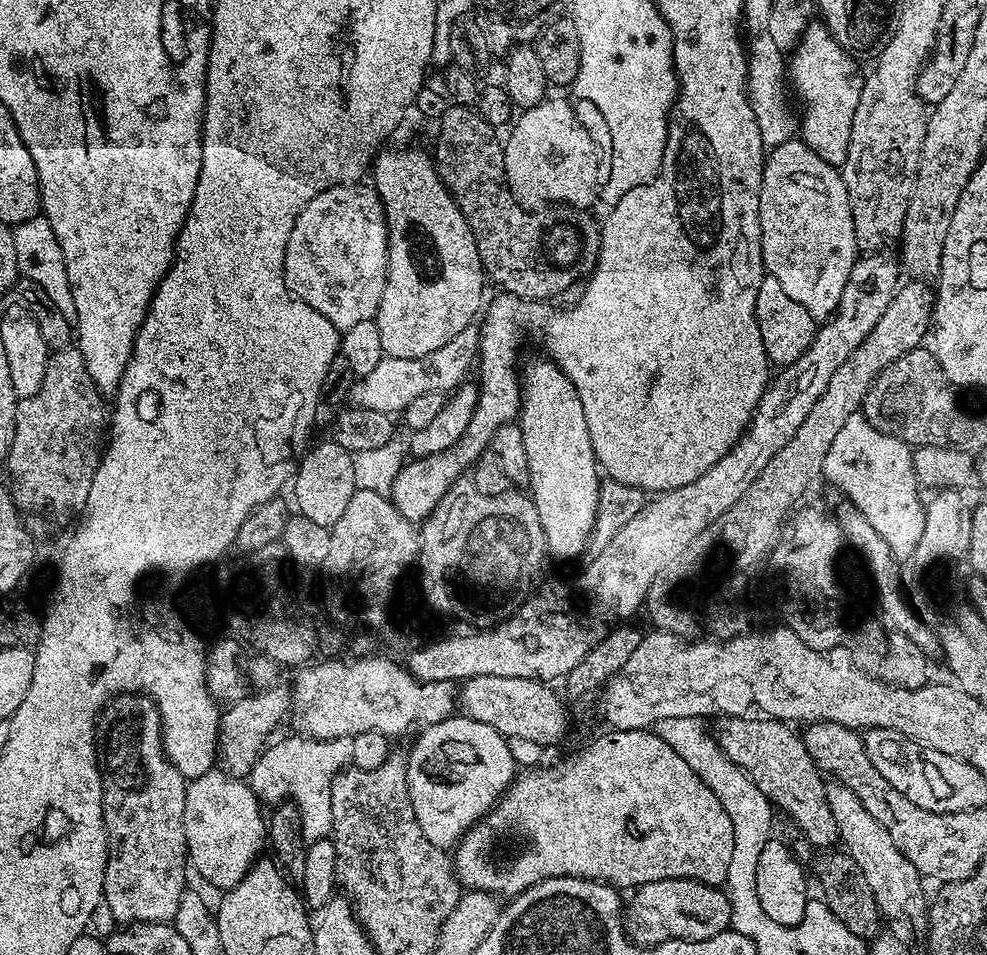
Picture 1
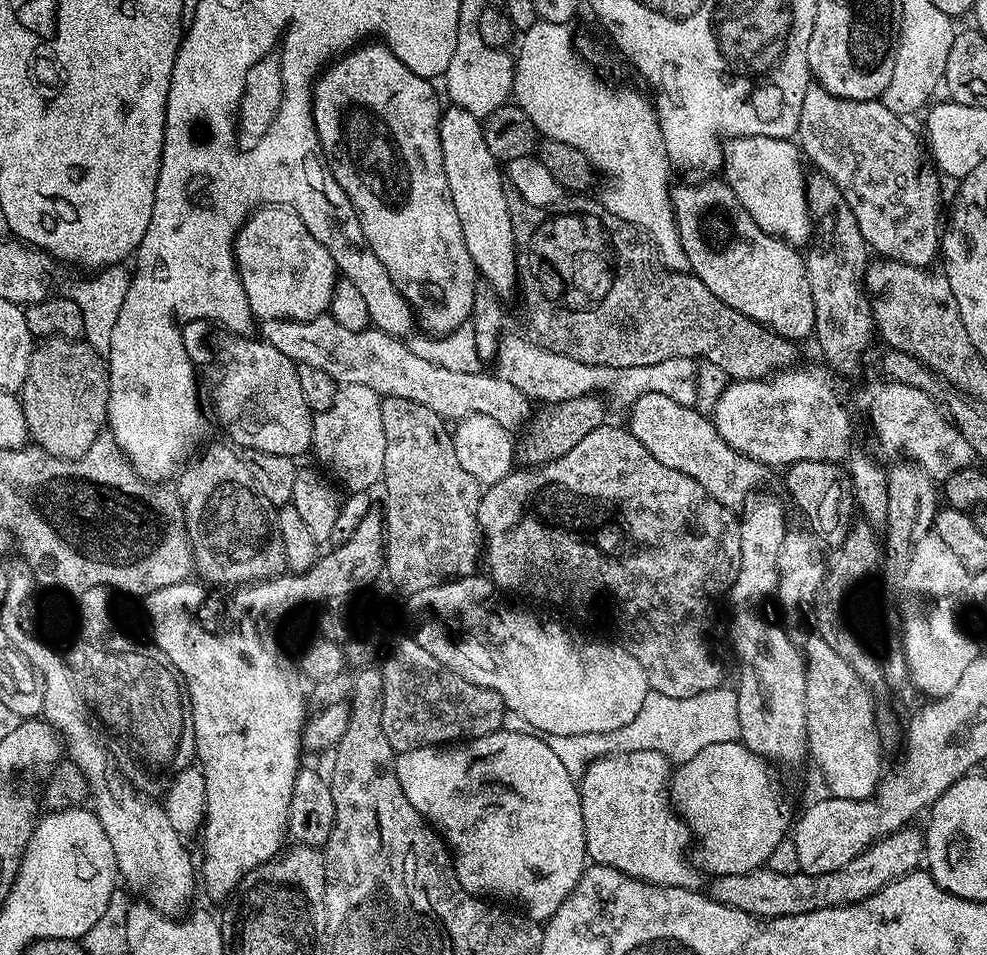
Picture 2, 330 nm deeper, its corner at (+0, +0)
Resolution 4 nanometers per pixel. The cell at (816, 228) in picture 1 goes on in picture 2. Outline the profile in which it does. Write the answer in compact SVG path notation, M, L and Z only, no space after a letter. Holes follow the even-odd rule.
M738 136L729 144L723 149L722 176L750 218L787 244L807 245L812 238L812 214L806 206L806 164L799 147L791 139L765 136Z

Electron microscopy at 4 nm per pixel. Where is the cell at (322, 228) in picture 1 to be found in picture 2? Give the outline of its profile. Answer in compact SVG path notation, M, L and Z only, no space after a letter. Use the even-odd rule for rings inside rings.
M291 206L255 209L236 233L234 251L253 317L261 321L312 320L329 311L338 281L336 263Z

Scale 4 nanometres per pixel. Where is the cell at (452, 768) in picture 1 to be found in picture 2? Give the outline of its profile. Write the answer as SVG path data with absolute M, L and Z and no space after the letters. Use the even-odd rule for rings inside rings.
M499 730L451 746L406 750L397 755L396 769L402 794L410 798L410 806L440 833L456 865L458 882L462 882L471 896L497 896L505 900L500 902L515 906L537 922L546 922L556 913L586 867L584 823L577 781L566 772L544 738L532 732Z

